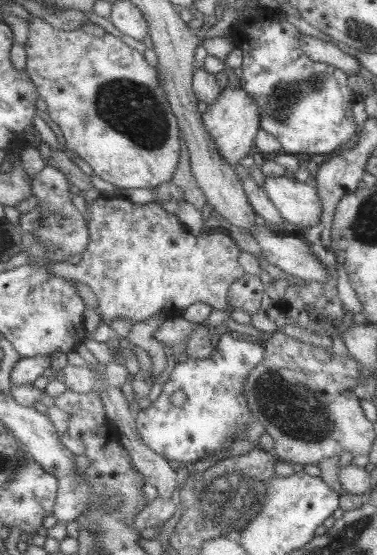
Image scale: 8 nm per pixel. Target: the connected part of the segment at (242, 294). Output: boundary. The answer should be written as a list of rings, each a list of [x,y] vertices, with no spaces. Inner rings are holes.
[[[245,272],[228,288],[229,309],[242,310],[251,317],[258,312],[264,289],[265,286],[258,279],[258,275]]]

